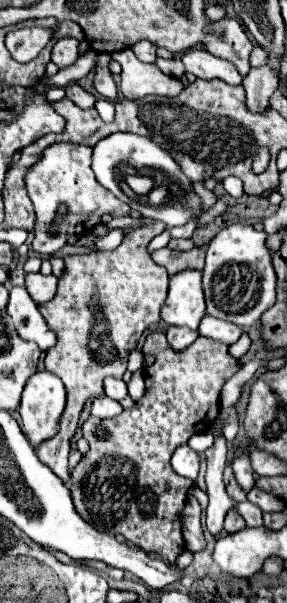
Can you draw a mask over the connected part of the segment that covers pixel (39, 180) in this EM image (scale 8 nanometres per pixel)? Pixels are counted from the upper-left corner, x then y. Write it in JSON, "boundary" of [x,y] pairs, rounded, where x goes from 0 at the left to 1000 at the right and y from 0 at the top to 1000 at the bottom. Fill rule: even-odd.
{"boundary":[[[185,239],[150,249],[143,262],[94,282],[87,289],[87,308],[94,322],[122,342],[129,355],[129,378],[122,378],[122,395],[115,395],[115,415],[136,421],[192,421],[213,415],[240,391],[282,391],[310,381],[324,381],[345,371],[345,358],[387,355],[394,362],[429,362],[449,358],[449,338],[408,332],[387,318],[373,318],[338,299],[331,289],[317,285],[317,252],[303,242],[275,239]],[[226,335],[240,342],[240,355],[226,362],[226,371],[206,375],[199,391],[171,391],[157,385],[157,371],[185,365],[192,345]]]}

